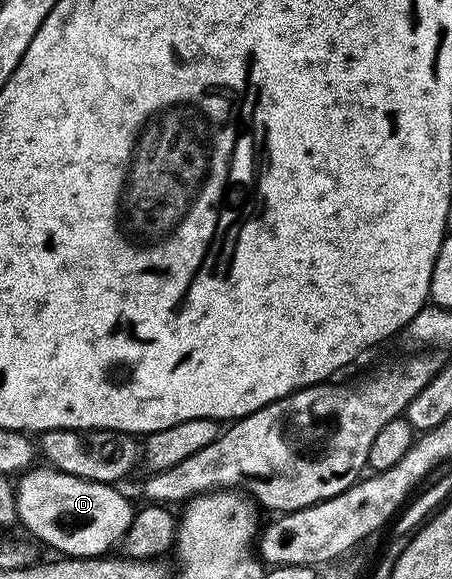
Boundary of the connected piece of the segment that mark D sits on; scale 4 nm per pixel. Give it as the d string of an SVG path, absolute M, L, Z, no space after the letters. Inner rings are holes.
M35 466L17 477L16 510L21 527L26 527L39 540L39 545L47 544L63 557L105 557L121 545L134 521L135 505L130 505L120 489L113 484L76 478L49 466Z

